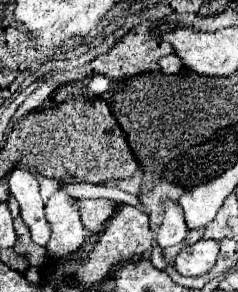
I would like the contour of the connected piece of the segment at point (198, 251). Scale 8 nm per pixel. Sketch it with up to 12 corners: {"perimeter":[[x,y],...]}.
{"perimeter":[[218,240],[182,248],[174,268],[182,276],[202,276],[216,264]]}

